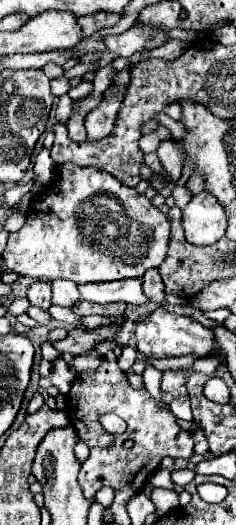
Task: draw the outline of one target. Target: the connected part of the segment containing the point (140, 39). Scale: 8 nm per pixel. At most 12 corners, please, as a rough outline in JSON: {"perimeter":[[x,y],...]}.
{"perimeter":[[133,26],[123,34],[105,36],[103,56],[115,52],[129,58],[141,48],[157,48],[165,32],[151,26]]}

